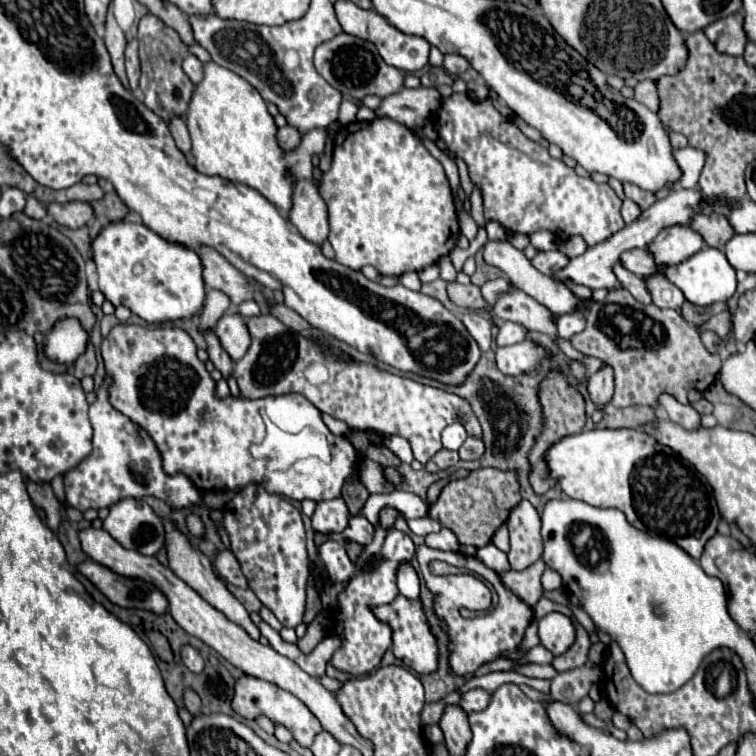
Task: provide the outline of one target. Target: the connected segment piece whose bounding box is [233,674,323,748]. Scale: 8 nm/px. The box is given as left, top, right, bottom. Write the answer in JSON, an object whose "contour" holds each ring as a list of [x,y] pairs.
{"contour":[[[243,674],[241,678],[237,678],[237,682],[235,682],[233,710],[235,710],[239,716],[247,718],[247,720],[255,720],[257,716],[267,716],[273,724],[285,726],[285,728],[293,734],[293,738],[295,738],[301,746],[305,746],[305,748],[309,748],[309,746],[313,744],[313,738],[323,730],[321,724],[319,724],[319,720],[309,712],[309,708],[307,708],[297,696],[293,696],[293,694],[287,692],[287,690],[275,688],[275,684],[271,684],[271,682],[263,682],[263,680],[259,680],[259,678],[245,676],[245,674]]]}

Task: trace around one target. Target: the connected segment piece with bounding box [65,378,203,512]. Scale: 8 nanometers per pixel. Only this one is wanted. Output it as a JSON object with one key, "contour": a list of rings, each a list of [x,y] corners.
{"contour":[[[105,378],[105,384],[97,390],[97,400],[89,406],[89,420],[93,424],[93,452],[87,460],[83,460],[77,468],[73,468],[71,472],[65,474],[65,494],[67,494],[67,504],[85,512],[89,508],[107,508],[117,504],[123,498],[143,498],[143,496],[155,496],[159,500],[163,500],[169,508],[193,508],[193,506],[203,506],[203,498],[199,496],[199,492],[195,490],[195,486],[189,482],[187,476],[177,474],[177,476],[167,476],[161,468],[161,458],[159,452],[153,444],[153,440],[149,438],[147,432],[143,432],[137,424],[133,424],[127,416],[123,416],[121,412],[117,412],[111,404],[109,404],[109,396],[107,396],[107,384],[109,380]]]}

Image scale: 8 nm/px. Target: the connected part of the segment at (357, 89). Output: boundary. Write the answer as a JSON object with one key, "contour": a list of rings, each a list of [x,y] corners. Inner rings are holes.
{"contour":[[[341,32],[329,42],[323,42],[313,56],[315,70],[341,94],[347,94],[351,98],[365,98],[367,94],[375,94],[379,98],[387,98],[389,94],[397,94],[397,90],[403,88],[405,74],[393,66],[387,66],[383,58],[377,54],[377,48],[361,38],[349,36]]]}

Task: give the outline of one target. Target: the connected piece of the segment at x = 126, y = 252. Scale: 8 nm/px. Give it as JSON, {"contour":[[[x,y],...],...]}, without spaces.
{"contour":[[[109,222],[91,242],[91,256],[97,266],[99,290],[105,298],[113,306],[127,306],[149,324],[189,318],[205,302],[201,260],[195,250],[161,238],[145,224]]]}

